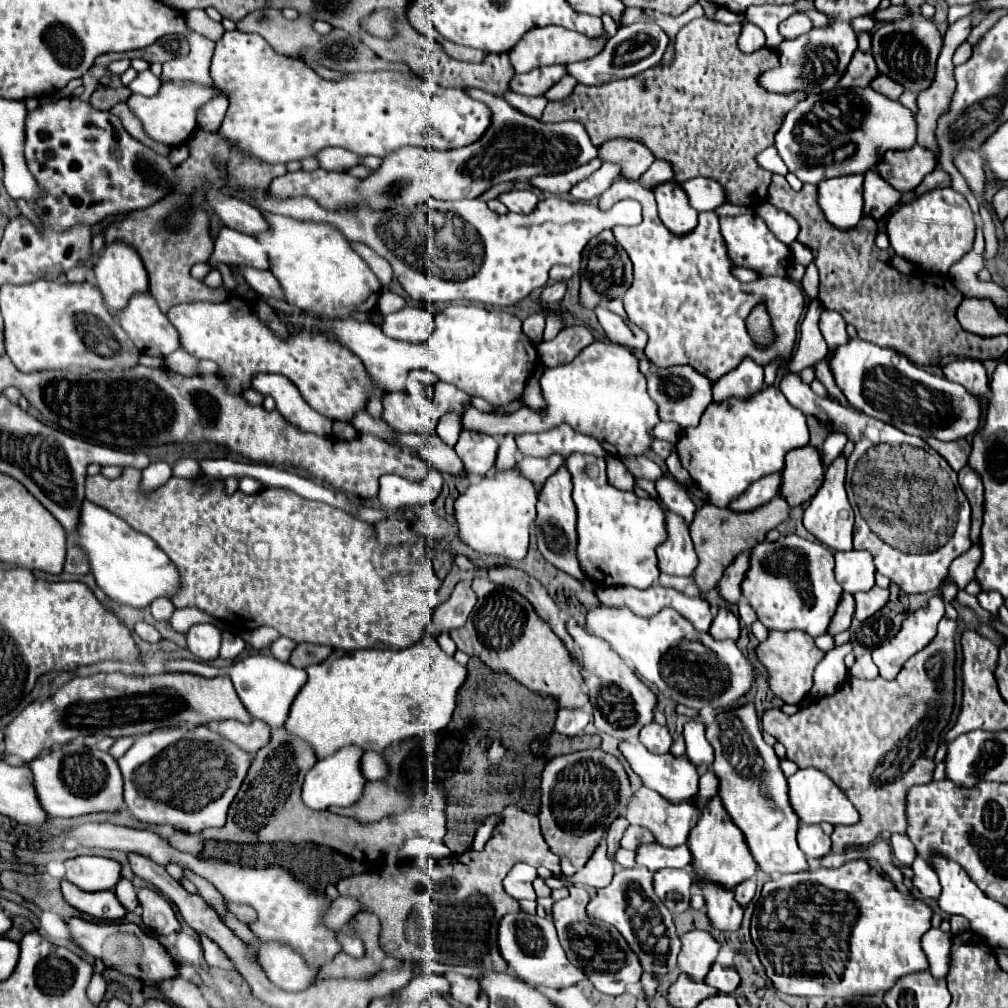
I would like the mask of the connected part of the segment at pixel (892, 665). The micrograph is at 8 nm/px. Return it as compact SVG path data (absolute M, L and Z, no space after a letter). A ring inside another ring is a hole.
M933 595L929 603L931 603L929 607L923 607L911 613L903 621L901 631L889 643L873 651L873 661L879 667L879 675L885 677L887 681L895 679L903 663L909 657L913 657L917 651L927 647L935 637L937 623L941 621L945 607L943 607L941 595Z

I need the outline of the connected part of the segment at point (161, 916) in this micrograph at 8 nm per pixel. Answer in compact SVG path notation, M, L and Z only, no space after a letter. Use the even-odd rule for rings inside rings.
M141 889L137 893L139 905L143 909L141 919L145 923L145 927L149 927L155 935L171 935L179 931L179 921L169 905L167 899L163 899L161 893L153 891L153 889Z

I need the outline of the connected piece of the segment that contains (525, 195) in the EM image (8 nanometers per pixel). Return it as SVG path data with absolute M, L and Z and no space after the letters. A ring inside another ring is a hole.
M511 189L499 195L499 201L513 213L531 213L539 203L539 197L527 189Z

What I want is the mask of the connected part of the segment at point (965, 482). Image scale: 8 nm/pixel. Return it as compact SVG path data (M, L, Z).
M963 467L963 471L959 471L959 485L971 503L971 541L977 543L983 517L983 483L971 467Z

